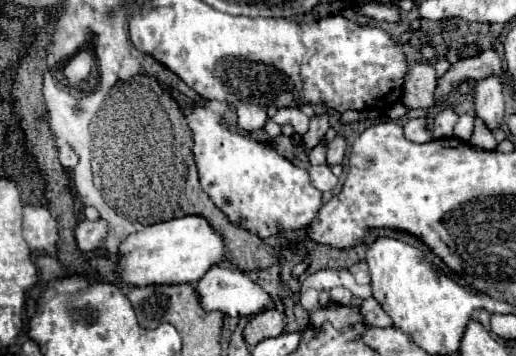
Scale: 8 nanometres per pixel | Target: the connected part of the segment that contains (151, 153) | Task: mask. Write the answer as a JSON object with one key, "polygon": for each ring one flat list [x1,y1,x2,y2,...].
{"polygon":[[127,80,127,82,117,82,115,88,107,94,105,102,101,104,97,116,91,122,91,152,93,152,93,176,101,182,101,194,105,202,117,212,125,214,129,220,137,220,143,226,157,224,161,220,171,220,171,218,181,218,181,216,203,216,213,230,217,230,227,248,227,258,229,262,243,272,259,272,263,266,269,266,275,262,275,252,271,246,267,246,263,240,257,236,249,234,243,228,237,228,227,222,227,218,207,200,205,192,199,188,197,180,197,168,193,162,193,138,191,130,187,126,187,120,175,100,167,92,161,90,157,80]]}

